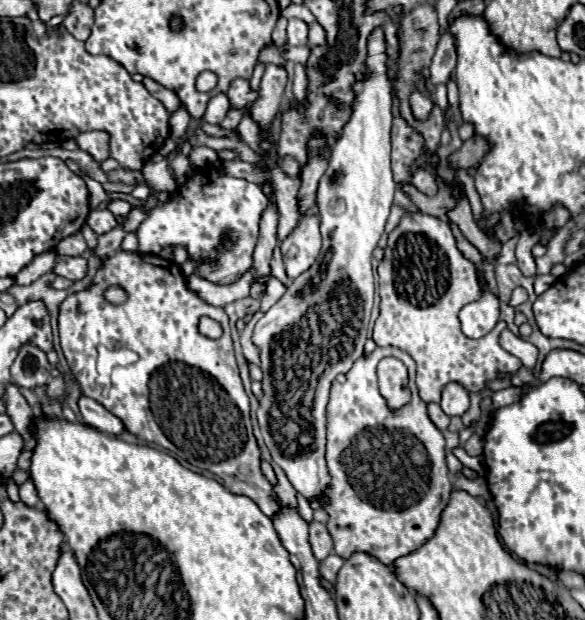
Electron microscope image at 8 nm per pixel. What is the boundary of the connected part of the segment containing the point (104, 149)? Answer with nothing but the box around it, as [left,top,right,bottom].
[76,131,108,163]

